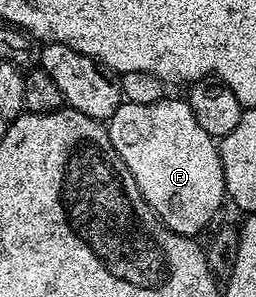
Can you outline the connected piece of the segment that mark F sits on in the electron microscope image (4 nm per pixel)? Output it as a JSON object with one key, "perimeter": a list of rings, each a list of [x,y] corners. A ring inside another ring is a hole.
{"perimeter":[[[168,98],[159,100],[155,105],[135,105],[134,103],[122,102],[121,108],[108,119],[107,130],[115,153],[119,153],[119,157],[123,161],[123,165],[127,165],[131,177],[135,177],[135,181],[139,185],[139,193],[143,193],[147,205],[151,205],[153,212],[175,233],[190,237],[200,236],[200,231],[216,217],[217,210],[221,207],[221,202],[224,204],[227,196],[225,193],[225,178],[223,177],[223,165],[221,164],[221,153],[218,144],[207,133],[207,129],[202,129],[199,121],[195,121],[195,113],[191,113],[188,102],[186,100],[173,100]]]}

